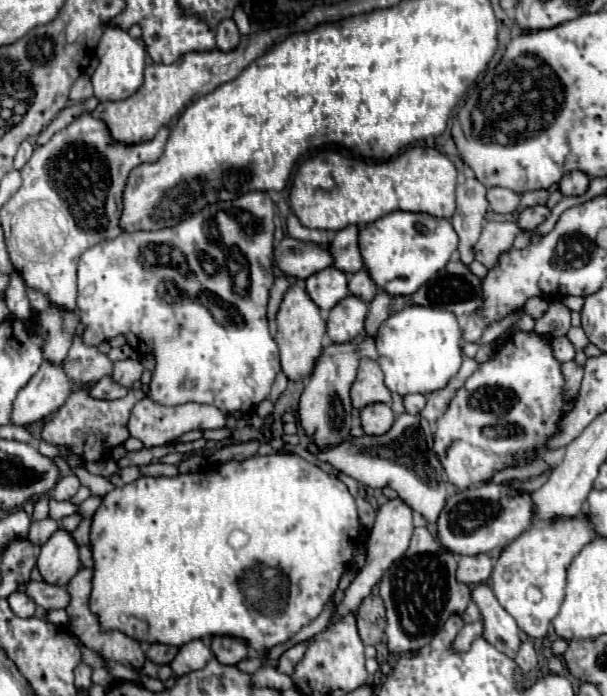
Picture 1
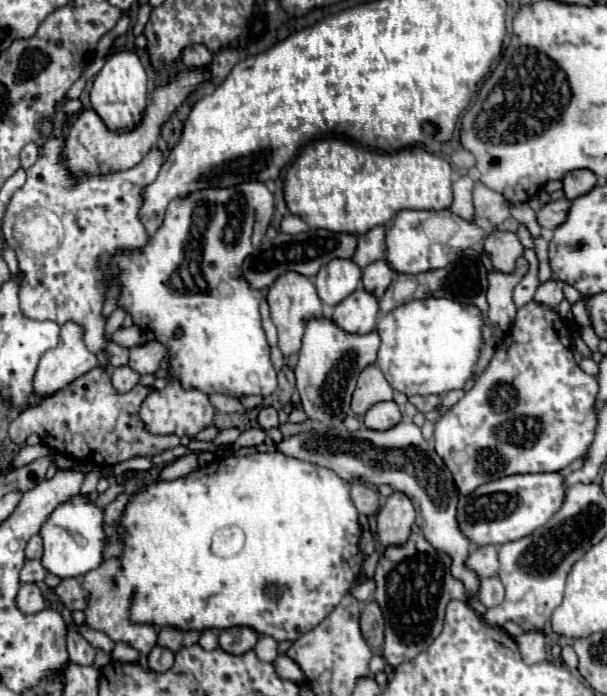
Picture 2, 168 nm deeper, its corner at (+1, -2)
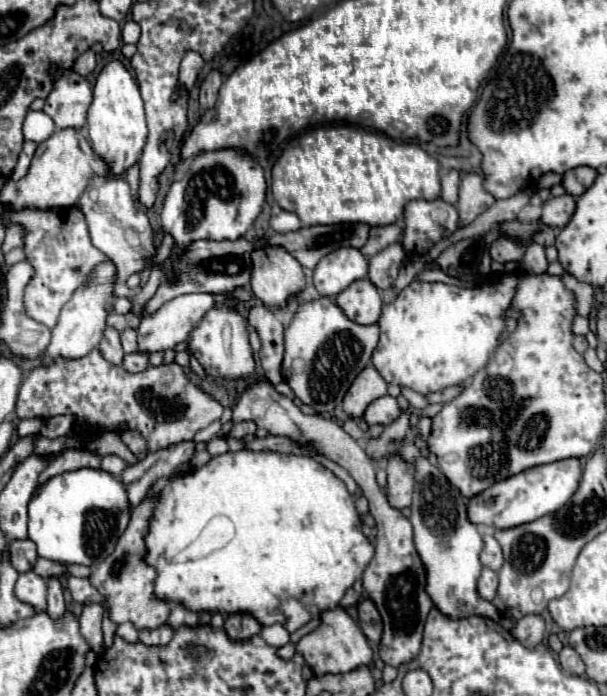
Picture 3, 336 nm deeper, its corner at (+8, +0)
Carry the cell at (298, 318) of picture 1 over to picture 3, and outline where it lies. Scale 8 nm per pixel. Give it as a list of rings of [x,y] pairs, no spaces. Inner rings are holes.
[[[266,247],[266,249],[258,249],[252,253],[254,259],[254,267],[252,267],[252,293],[254,297],[264,305],[270,307],[272,311],[282,311],[288,307],[290,299],[302,295],[302,291],[306,289],[306,277],[302,271],[302,265],[282,247]]]

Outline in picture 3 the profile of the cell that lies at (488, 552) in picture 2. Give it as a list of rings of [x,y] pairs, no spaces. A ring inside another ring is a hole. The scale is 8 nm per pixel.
[[[484,533],[482,539],[484,539],[484,549],[480,553],[480,563],[484,567],[490,567],[492,571],[500,571],[504,559],[502,559],[502,549],[498,541],[492,537],[492,533]]]

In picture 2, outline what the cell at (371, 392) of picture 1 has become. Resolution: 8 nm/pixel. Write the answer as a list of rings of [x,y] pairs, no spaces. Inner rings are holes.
[[[369,365],[361,371],[361,377],[357,379],[357,389],[353,391],[351,409],[355,415],[363,415],[369,407],[381,401],[391,401],[393,389],[383,377],[381,369],[377,365]]]

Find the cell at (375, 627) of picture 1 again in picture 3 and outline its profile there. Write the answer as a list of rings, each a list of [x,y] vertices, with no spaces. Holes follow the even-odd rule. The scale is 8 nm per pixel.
[[[362,599],[358,603],[358,623],[360,623],[360,629],[368,641],[374,641],[374,643],[380,641],[382,621],[380,621],[380,615],[370,599]]]

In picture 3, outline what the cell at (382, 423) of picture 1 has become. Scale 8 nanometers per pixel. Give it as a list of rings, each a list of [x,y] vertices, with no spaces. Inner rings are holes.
[[[384,395],[372,401],[362,417],[368,425],[390,425],[398,415],[400,415],[400,407],[396,399],[390,395]]]

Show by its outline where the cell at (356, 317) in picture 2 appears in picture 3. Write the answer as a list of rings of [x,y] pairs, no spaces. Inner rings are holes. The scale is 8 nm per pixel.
[[[358,279],[336,297],[338,307],[348,319],[360,325],[374,325],[380,317],[382,299],[368,279]]]

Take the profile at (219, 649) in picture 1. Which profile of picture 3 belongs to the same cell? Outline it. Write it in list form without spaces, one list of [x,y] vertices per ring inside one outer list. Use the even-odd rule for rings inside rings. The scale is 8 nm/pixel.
[[[236,613],[236,615],[228,615],[224,621],[224,631],[226,635],[230,635],[230,639],[250,639],[254,635],[258,635],[262,629],[262,625],[246,613]]]

